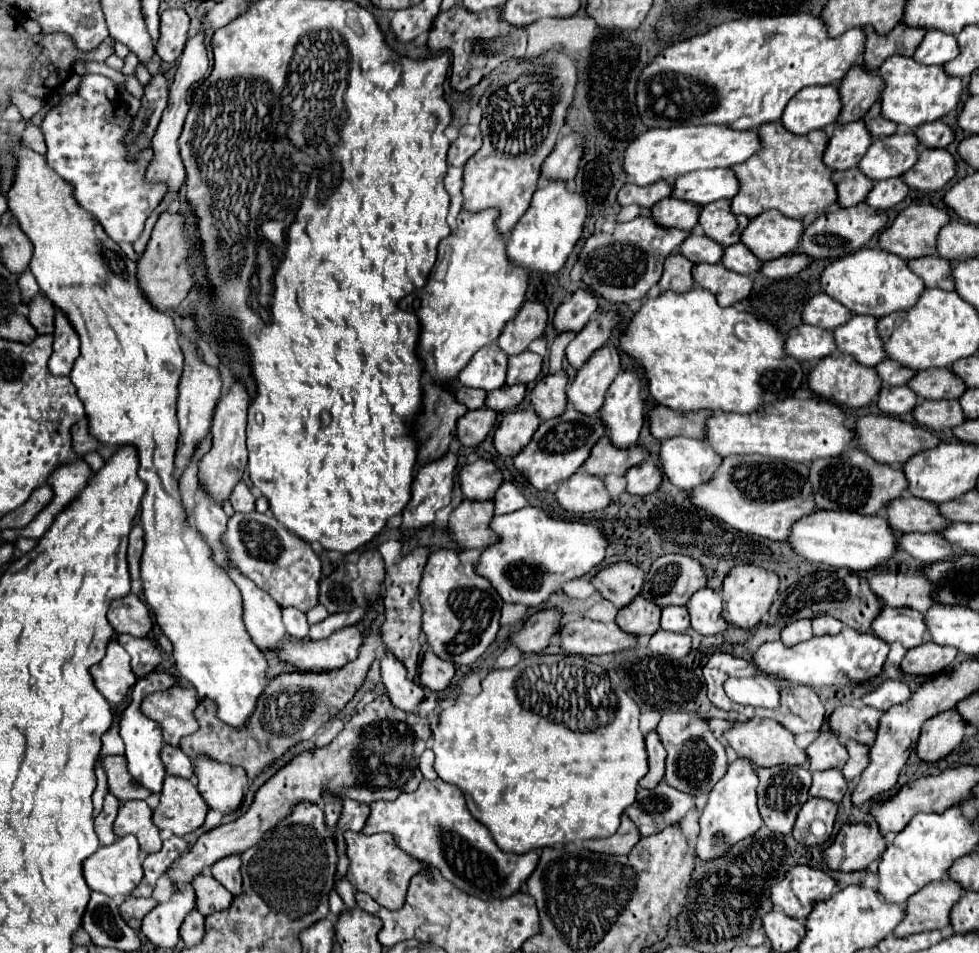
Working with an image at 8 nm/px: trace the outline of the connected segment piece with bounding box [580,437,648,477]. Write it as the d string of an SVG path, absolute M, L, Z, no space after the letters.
M602 437L590 451L590 457L580 467L584 473L594 477L606 477L606 475L624 475L626 469L642 463L648 457L646 451L634 447L634 449L616 449L610 447L610 441Z

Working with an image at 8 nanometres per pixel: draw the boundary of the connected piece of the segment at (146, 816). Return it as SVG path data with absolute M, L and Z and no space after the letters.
M146 801L122 803L114 821L114 833L118 837L134 835L144 853L156 853L162 847L158 827L152 823L152 811L146 805Z

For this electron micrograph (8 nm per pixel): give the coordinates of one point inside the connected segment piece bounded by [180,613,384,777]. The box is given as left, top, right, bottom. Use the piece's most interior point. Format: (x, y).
(294, 706)

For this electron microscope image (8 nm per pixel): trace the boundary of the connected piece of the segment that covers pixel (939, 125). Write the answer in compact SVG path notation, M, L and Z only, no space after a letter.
M942 121L926 123L918 129L914 129L914 135L918 135L920 151L930 149L930 147L946 147L954 139L954 131L948 125L944 125Z

